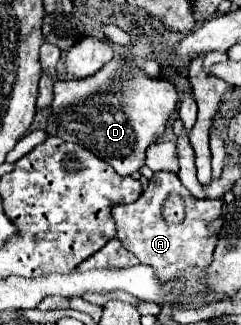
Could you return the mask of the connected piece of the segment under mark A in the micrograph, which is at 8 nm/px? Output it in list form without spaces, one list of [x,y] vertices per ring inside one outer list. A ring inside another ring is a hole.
[[[156,172],[150,180],[144,194],[132,204],[118,204],[112,208],[112,216],[118,228],[118,240],[124,248],[128,248],[142,264],[150,264],[160,278],[174,278],[180,270],[188,266],[208,268],[212,262],[212,252],[216,246],[216,238],[208,232],[208,222],[222,214],[222,200],[198,200],[194,198],[172,172]],[[184,192],[186,216],[178,224],[170,224],[162,216],[164,200],[170,194]]]

